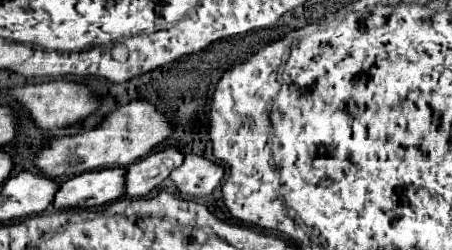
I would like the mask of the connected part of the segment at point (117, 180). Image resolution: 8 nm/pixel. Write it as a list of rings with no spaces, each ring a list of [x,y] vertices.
[[[98,169],[64,181],[54,195],[54,209],[90,209],[124,195],[124,169]]]

